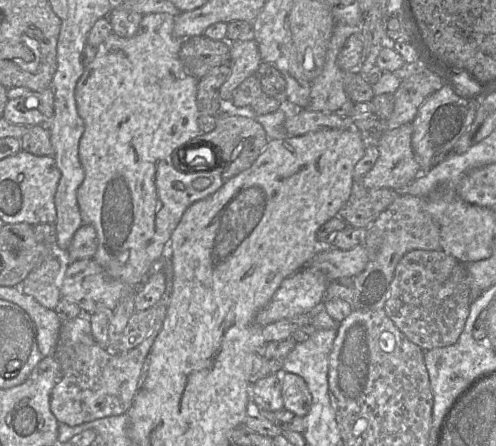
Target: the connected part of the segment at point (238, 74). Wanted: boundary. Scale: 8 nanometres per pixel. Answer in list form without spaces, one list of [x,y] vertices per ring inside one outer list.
[[[251,36],[229,43],[231,74],[219,89],[219,97],[225,104],[229,104],[234,90],[246,78],[255,75],[263,62],[257,42]]]

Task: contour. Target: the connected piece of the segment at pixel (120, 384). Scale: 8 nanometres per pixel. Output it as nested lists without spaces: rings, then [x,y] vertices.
[[[166,300],[157,304],[159,308],[151,332],[140,345],[127,352],[113,354],[101,348],[92,335],[89,317],[81,316],[62,323],[52,356],[60,365],[61,379],[52,391],[50,402],[59,423],[77,426],[128,412],[145,375],[147,357],[166,317]]]

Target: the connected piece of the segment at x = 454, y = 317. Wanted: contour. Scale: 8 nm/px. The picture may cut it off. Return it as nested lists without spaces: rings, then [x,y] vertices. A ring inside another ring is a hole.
[[[412,250],[398,262],[384,310],[402,333],[422,350],[454,344],[470,310],[466,265],[443,250]]]

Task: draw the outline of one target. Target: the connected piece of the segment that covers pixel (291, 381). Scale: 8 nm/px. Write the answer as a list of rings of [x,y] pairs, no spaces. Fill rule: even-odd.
[[[281,373],[281,392],[284,408],[304,417],[310,410],[312,395],[305,380],[294,373]]]

